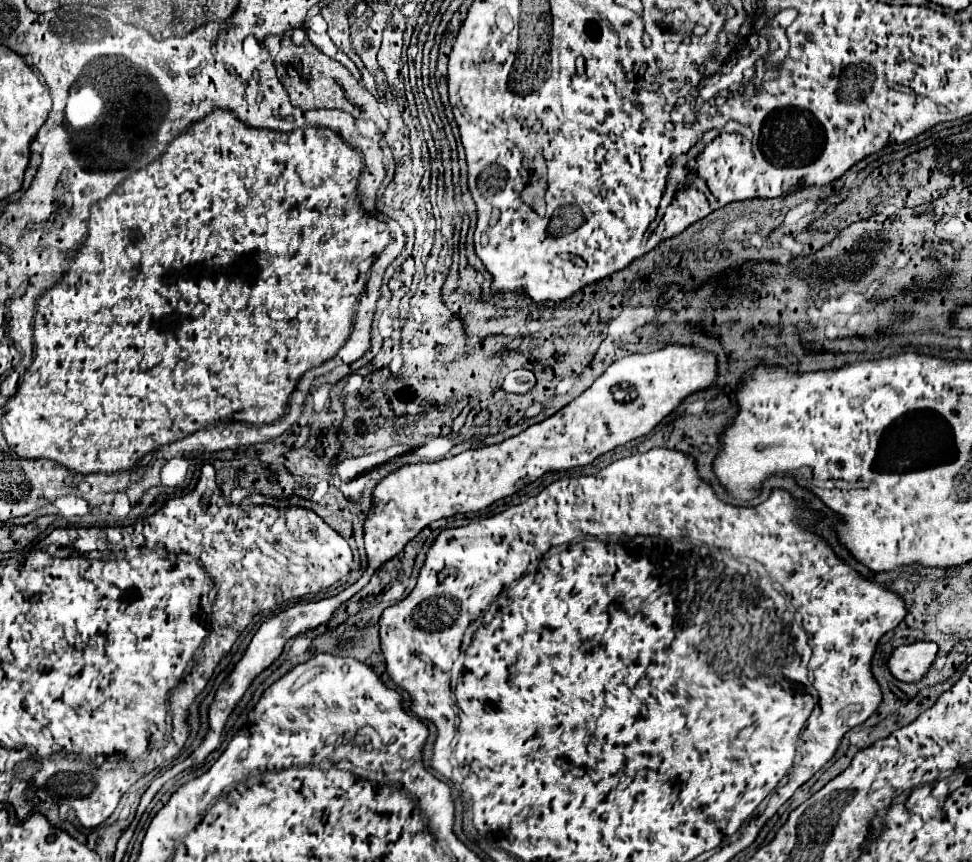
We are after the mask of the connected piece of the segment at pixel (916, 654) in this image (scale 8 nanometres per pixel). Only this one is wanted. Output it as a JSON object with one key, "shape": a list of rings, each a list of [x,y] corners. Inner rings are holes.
{"shape":[[[914,642],[908,646],[900,646],[888,660],[888,668],[894,674],[894,678],[902,682],[918,682],[930,670],[936,654],[936,642]]]}

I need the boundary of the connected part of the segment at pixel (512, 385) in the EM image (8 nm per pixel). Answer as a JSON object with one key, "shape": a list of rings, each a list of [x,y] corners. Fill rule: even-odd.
{"shape":[[[518,368],[506,376],[504,390],[514,394],[526,394],[534,388],[534,384],[536,384],[536,376],[528,368]]]}

